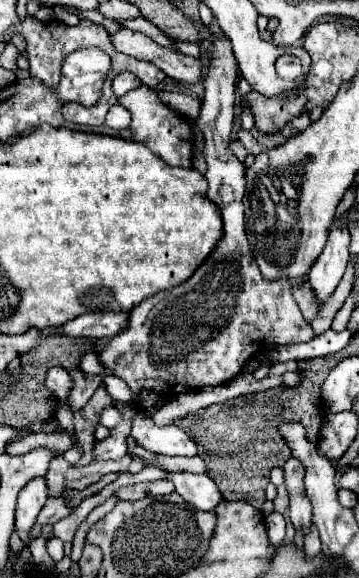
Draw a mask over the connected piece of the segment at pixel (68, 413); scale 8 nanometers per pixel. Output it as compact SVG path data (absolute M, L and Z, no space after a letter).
M66 398L66 402L62 402L63 407L60 407L59 411L55 415L55 418L57 419L59 427L62 430L72 434L72 440L78 440L78 436L76 436L76 430L74 430L74 412L70 410L67 400L68 398Z

